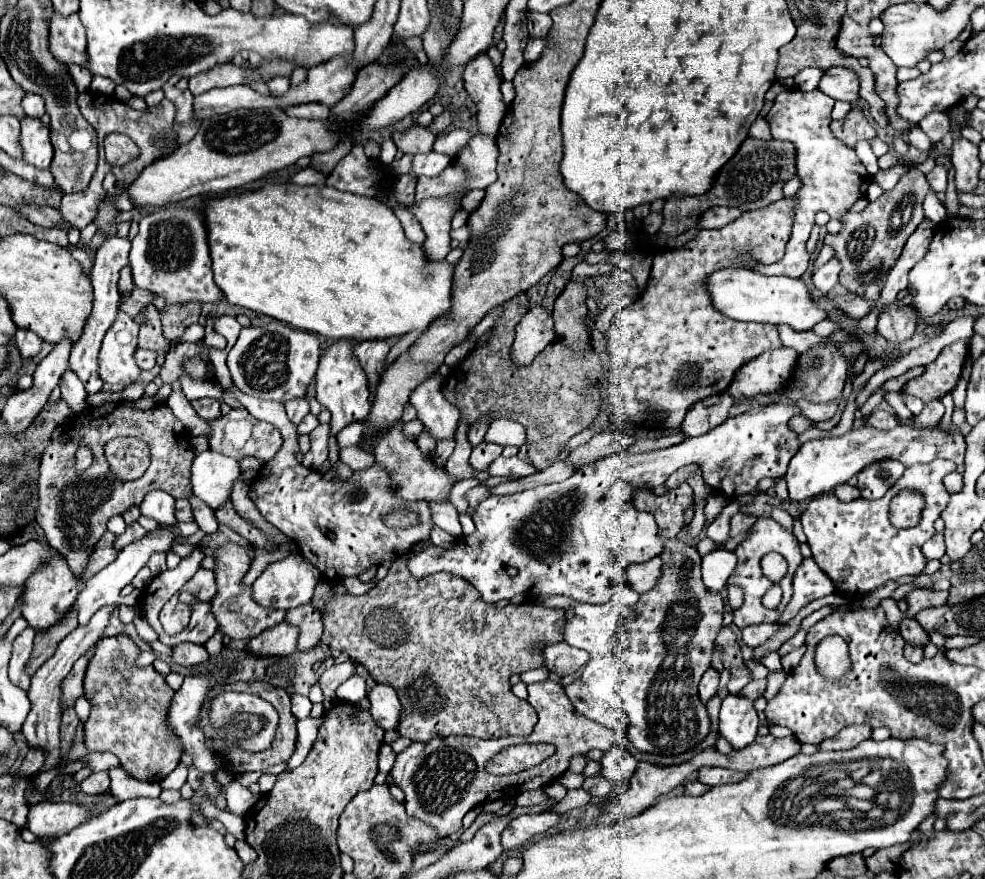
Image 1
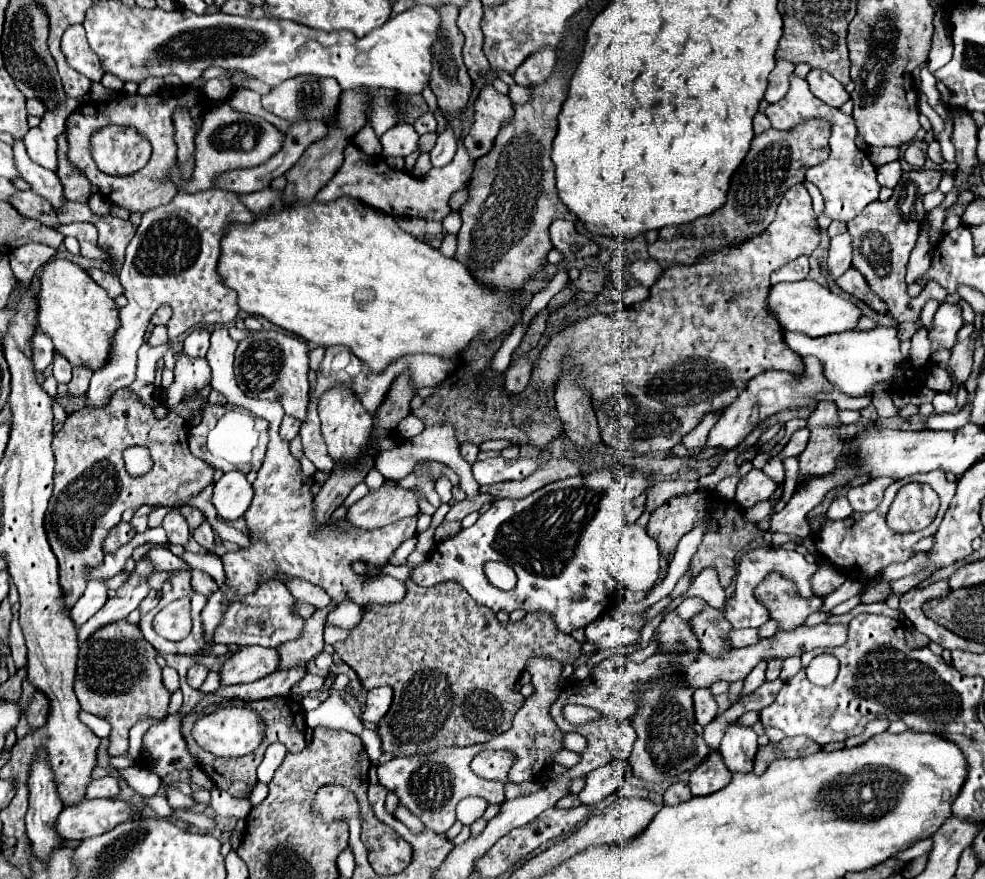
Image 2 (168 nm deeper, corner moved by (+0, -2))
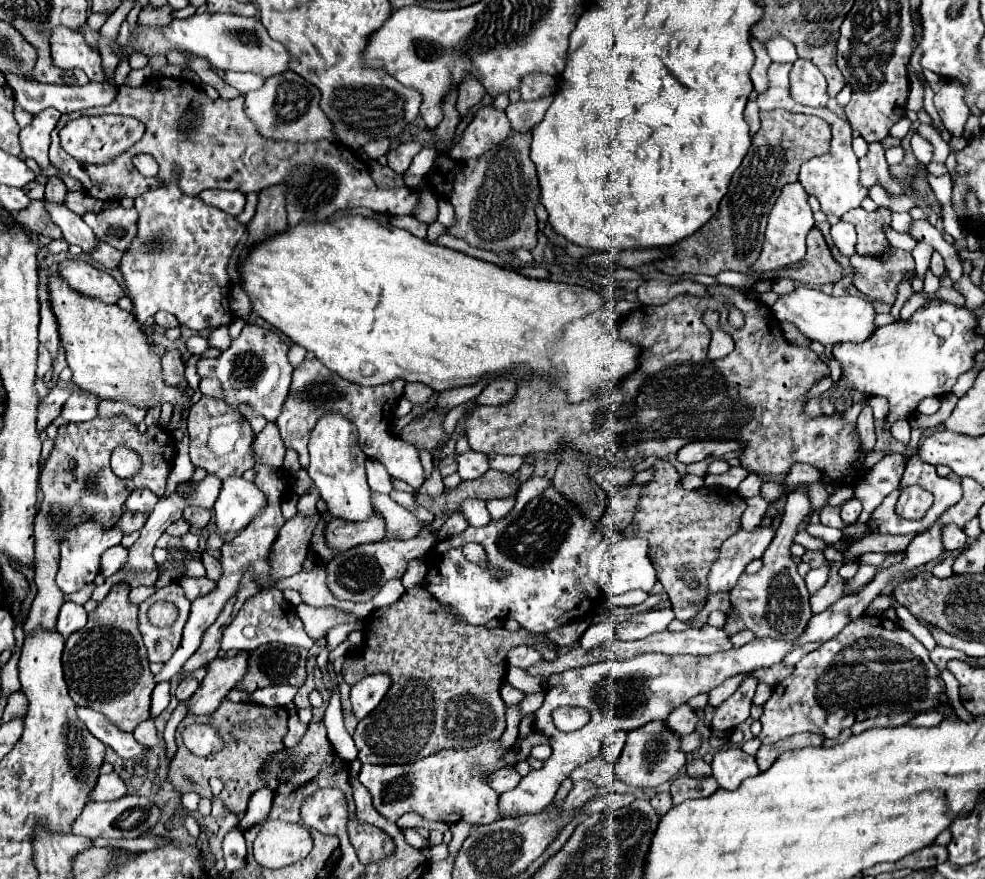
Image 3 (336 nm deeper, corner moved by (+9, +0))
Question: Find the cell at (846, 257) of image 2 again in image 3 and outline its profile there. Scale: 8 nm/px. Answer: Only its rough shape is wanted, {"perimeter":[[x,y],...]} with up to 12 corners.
{"perimeter":[[838,222],[830,228],[834,246],[852,256],[856,246],[854,226]]}

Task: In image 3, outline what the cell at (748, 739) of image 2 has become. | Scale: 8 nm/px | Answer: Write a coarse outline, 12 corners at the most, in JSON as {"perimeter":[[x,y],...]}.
{"perimeter":[[738,744],[714,754],[720,788],[736,790],[756,776],[756,760]]}

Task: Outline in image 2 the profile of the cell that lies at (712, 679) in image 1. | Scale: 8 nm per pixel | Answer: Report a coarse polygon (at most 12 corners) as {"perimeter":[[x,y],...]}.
{"perimeter":[[709,688],[693,694],[697,724],[707,726],[717,716]]}

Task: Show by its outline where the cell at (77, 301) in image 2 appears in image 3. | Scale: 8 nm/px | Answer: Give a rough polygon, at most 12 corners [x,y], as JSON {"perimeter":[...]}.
{"perimeter":[[48,294],[72,382],[104,400],[190,406],[130,312]]}

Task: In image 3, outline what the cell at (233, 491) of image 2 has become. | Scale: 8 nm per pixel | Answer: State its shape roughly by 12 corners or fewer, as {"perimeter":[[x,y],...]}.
{"perimeter":[[238,476],[222,480],[214,504],[218,530],[240,532],[264,494]]}

